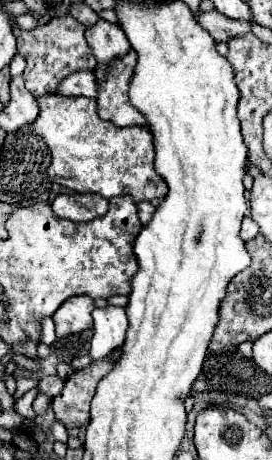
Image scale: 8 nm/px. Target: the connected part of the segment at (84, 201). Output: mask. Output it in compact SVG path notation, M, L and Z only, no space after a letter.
M61 193L49 203L53 215L69 221L91 221L95 217L101 217L107 213L107 205L109 201L95 193L85 193L85 195Z

